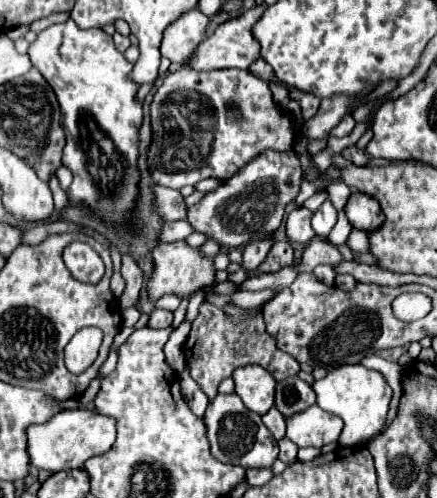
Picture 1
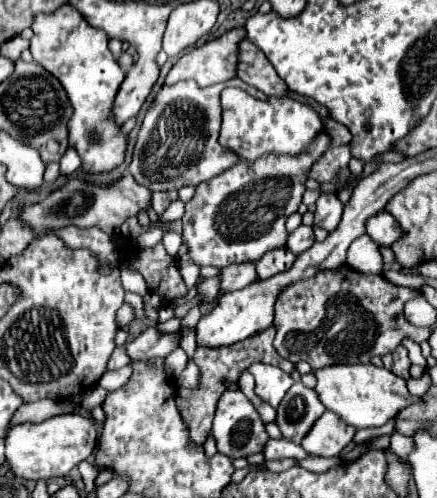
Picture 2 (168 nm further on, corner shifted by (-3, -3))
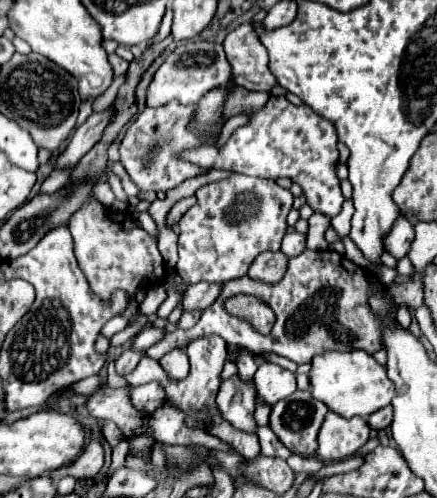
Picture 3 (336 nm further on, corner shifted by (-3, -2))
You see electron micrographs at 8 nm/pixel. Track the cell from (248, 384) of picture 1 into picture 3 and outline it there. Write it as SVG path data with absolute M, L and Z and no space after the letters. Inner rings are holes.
M260 363L258 371L254 373L254 383L258 395L268 403L274 405L280 399L286 399L296 391L296 377L294 373L282 369L274 363Z

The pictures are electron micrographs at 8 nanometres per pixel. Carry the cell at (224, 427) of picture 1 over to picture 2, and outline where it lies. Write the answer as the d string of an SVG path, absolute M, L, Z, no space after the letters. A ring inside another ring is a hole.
M226 390L222 398L218 400L214 424L212 424L212 434L218 444L218 452L228 456L228 458L248 458L252 454L264 452L266 442L270 440L254 404L246 400L246 396L240 390Z

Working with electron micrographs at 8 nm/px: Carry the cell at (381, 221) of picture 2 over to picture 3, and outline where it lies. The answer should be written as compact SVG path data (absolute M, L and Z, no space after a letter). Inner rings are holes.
M400 215L394 223L394 227L390 229L390 235L386 237L386 251L394 259L402 259L408 255L412 241L414 241L414 227L410 225L410 221L406 217Z

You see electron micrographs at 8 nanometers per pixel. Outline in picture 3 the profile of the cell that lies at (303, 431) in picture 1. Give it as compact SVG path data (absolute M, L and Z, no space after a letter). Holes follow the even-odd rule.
M328 411L318 435L318 457L326 461L342 461L352 457L370 437L370 427L364 417L344 419Z

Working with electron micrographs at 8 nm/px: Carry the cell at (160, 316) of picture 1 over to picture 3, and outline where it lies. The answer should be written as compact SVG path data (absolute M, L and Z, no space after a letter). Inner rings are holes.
M124 351L118 359L116 359L116 373L118 375L128 375L136 365L138 361L144 357L144 353L136 353L136 351Z

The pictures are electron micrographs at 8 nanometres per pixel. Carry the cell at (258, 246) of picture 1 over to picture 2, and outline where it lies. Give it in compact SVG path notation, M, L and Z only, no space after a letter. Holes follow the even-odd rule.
M230 264L222 270L222 286L220 290L224 292L234 292L240 288L246 288L258 278L256 274L256 264Z

